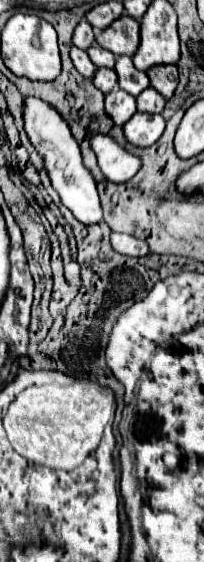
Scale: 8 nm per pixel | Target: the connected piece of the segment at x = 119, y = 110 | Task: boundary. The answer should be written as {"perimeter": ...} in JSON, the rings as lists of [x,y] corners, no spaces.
{"perimeter":[[[119,87],[113,89],[113,93],[105,95],[105,111],[113,119],[115,125],[123,127],[133,115],[135,115],[135,97],[129,97],[129,93],[121,91]]]}

